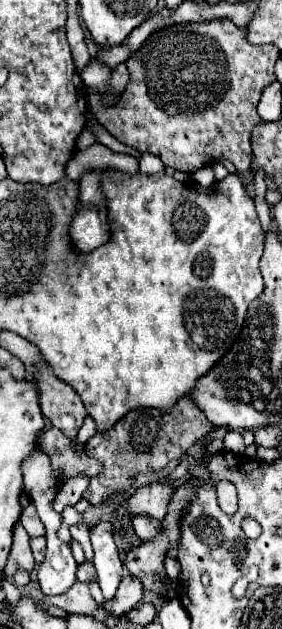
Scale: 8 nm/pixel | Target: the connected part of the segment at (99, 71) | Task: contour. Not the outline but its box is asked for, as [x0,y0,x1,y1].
[81,59,111,93]

